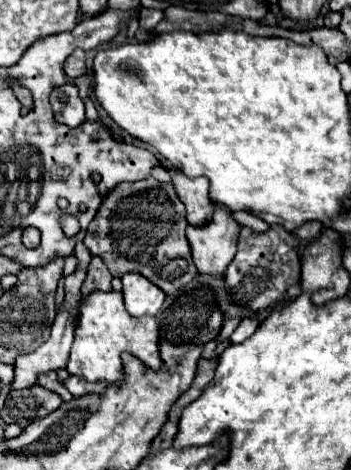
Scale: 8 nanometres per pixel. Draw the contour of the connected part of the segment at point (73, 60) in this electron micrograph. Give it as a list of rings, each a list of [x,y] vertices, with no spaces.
[[[76,49],[76,51],[66,59],[66,63],[64,63],[64,73],[66,73],[70,79],[74,79],[74,77],[82,75],[82,71],[84,71],[84,51],[82,51],[82,49]]]

